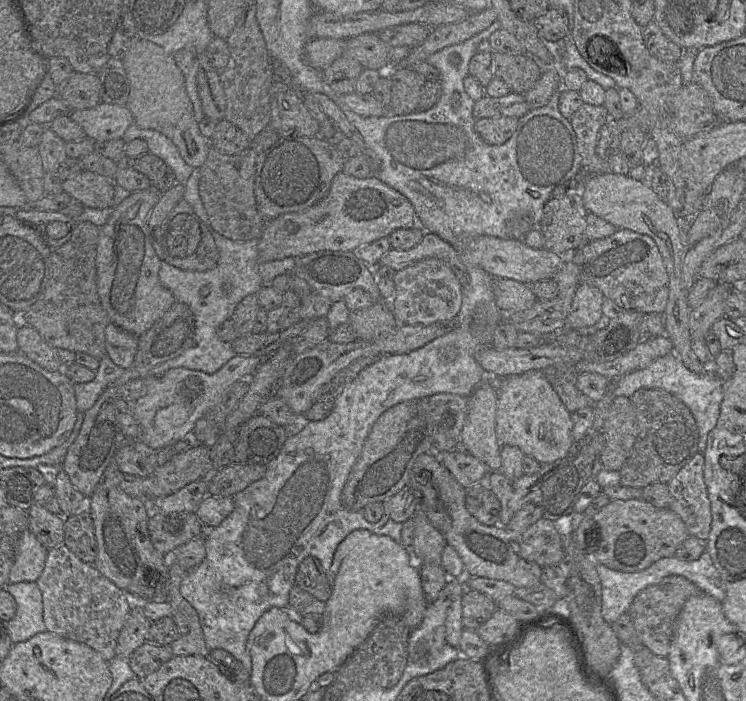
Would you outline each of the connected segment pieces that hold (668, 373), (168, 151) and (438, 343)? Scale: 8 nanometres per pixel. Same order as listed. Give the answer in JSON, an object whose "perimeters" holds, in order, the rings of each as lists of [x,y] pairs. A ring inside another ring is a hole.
{"perimeters":[[[[673,351],[663,357],[656,359],[644,369],[637,370],[611,382],[614,396],[626,396],[630,398],[639,389],[661,389],[665,390],[680,400],[691,410],[699,430],[698,452],[704,454],[708,441],[708,434],[717,424],[720,407],[723,400],[723,380],[714,373],[695,373],[689,370],[682,360]]],[[[133,122],[124,133],[123,140],[127,143],[136,138],[144,139],[148,152],[162,159],[173,170],[177,183],[186,184],[194,168],[183,160],[169,138],[157,130],[142,129]]],[[[467,263],[468,282],[462,286],[462,303],[455,318],[455,327],[424,346],[410,352],[380,356],[363,369],[335,398],[330,415],[321,421],[303,421],[290,432],[280,453],[266,469],[265,475],[232,496],[234,510],[217,527],[205,530],[206,557],[193,570],[188,570],[180,585],[180,593],[197,611],[209,650],[220,648],[231,653],[250,673],[251,656],[247,650],[249,633],[267,610],[289,605],[289,594],[295,585],[299,564],[307,557],[319,559],[333,586],[331,574],[333,557],[338,545],[355,530],[368,530],[386,535],[401,544],[403,524],[383,515],[376,523],[365,518],[363,511],[352,512],[342,504],[342,490],[356,463],[363,444],[379,416],[401,402],[419,400],[439,394],[452,393],[471,396],[474,389],[487,377],[476,360],[476,352],[492,346],[496,327],[503,321],[503,312],[496,304],[493,280],[489,273],[474,263]]]]}

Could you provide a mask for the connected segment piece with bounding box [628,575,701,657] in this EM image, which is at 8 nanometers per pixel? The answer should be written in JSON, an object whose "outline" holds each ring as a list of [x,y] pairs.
{"outline":[[[671,575],[658,584],[648,586],[634,598],[629,616],[641,643],[653,654],[667,657],[673,641],[677,617],[688,598],[701,593],[700,589],[683,576]]]}

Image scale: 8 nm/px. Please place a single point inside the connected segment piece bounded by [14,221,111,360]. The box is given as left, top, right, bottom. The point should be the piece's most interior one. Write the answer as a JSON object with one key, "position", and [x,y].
{"position":[69,315]}

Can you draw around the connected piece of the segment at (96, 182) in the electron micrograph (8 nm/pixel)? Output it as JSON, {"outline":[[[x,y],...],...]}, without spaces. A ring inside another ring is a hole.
{"outline":[[[81,170],[62,182],[62,189],[85,208],[105,209],[114,199],[114,180],[100,174]]]}

